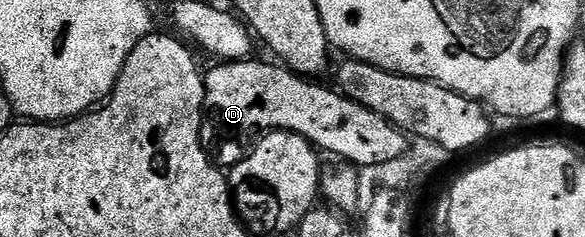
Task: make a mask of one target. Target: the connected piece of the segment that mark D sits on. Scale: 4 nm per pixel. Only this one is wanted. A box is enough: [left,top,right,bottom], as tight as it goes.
[201,57,411,169]

